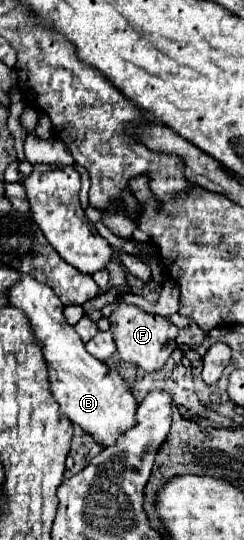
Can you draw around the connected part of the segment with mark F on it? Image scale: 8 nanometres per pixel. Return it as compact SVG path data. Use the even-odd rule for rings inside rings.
M119 302L117 310L109 316L111 322L111 332L117 344L117 352L121 356L123 362L129 362L145 372L157 372L161 370L167 360L171 358L173 350L175 350L175 336L177 336L177 328L163 316L155 316L149 312L143 312L137 306Z

